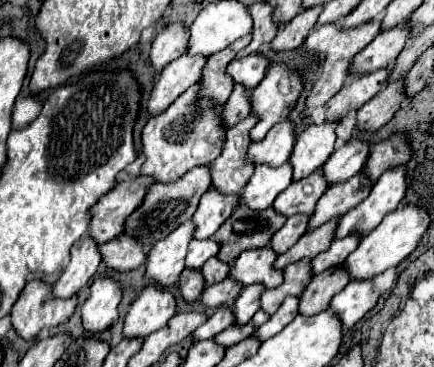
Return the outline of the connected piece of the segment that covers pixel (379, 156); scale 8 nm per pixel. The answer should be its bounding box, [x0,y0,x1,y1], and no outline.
[362,135,410,183]

